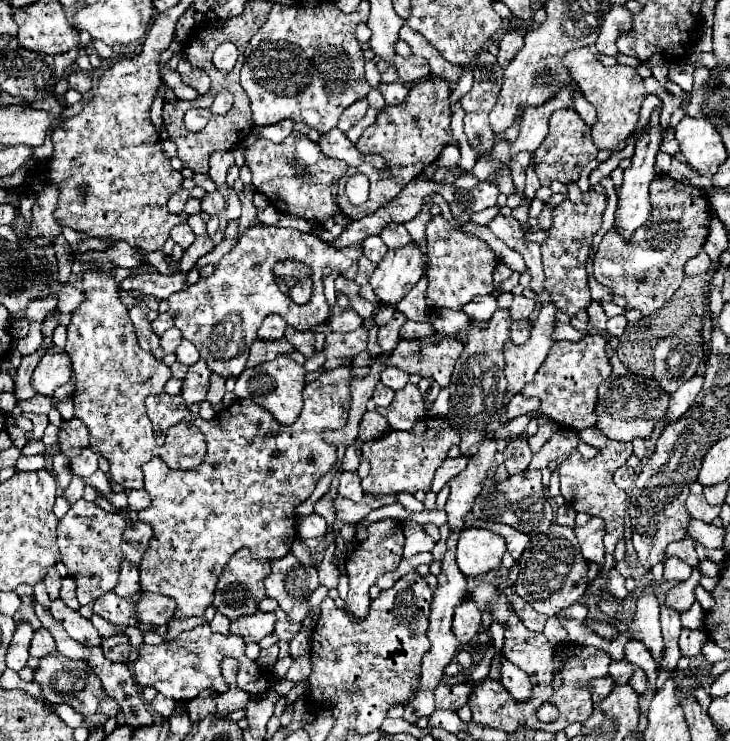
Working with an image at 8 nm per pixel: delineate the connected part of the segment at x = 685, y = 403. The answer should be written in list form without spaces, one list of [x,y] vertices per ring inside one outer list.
[[[696,374],[680,384],[680,388],[670,398],[670,418],[666,418],[666,424],[678,420],[690,408],[690,404],[694,402],[694,398],[702,388],[702,382],[704,382],[704,376]]]

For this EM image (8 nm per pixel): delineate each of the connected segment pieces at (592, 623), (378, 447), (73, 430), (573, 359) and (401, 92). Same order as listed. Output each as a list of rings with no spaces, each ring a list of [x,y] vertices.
[[[590,616],[584,620],[584,624],[586,624],[586,626],[588,626],[592,632],[596,632],[598,636],[602,636],[602,638],[606,638],[606,640],[612,640],[612,638],[616,638],[616,636],[618,636],[616,626],[610,626],[610,624],[598,622],[598,620],[590,618]]]
[[[422,418],[412,430],[400,432],[392,430],[378,440],[370,440],[364,444],[362,454],[370,462],[370,474],[362,478],[362,488],[366,494],[392,494],[407,492],[414,494],[416,490],[430,490],[432,476],[436,468],[446,458],[452,444],[458,444],[460,438],[450,430],[450,424],[442,418]]]
[[[78,418],[64,420],[60,426],[60,452],[66,458],[72,458],[78,456],[80,450],[86,446],[90,446],[90,436],[86,426],[78,422]]]
[[[590,334],[580,342],[556,342],[546,362],[540,366],[534,382],[526,384],[520,394],[526,398],[540,398],[540,412],[566,430],[584,430],[596,426],[596,398],[598,386],[612,374],[612,364],[606,354],[606,338]]]
[[[394,82],[394,84],[378,84],[378,90],[384,96],[384,100],[386,100],[388,106],[402,104],[404,98],[406,98],[406,94],[408,94],[408,88],[402,86],[400,82]]]

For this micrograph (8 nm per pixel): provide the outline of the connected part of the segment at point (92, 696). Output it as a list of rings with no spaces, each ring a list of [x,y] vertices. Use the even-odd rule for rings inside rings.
[[[50,654],[44,660],[40,660],[40,666],[34,670],[34,680],[42,684],[44,698],[52,704],[64,702],[80,714],[106,714],[110,718],[118,712],[118,702],[102,690],[98,676],[90,670],[90,666],[86,666],[86,662],[62,658],[62,654]]]

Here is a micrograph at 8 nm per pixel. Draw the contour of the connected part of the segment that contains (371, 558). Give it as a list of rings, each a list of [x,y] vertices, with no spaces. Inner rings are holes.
[[[386,518],[380,522],[372,522],[368,528],[368,538],[360,544],[360,548],[346,558],[346,574],[350,580],[350,592],[346,598],[346,610],[350,610],[356,618],[364,618],[368,614],[370,606],[370,596],[368,590],[376,582],[378,576],[396,570],[402,558],[402,548],[404,548],[404,534],[402,534],[402,522]]]

